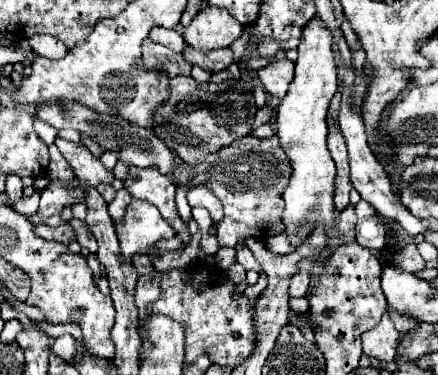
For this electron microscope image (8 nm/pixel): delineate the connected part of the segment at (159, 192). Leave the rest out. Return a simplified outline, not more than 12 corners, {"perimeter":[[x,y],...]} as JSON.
{"perimeter":[[129,168],[125,186],[133,198],[155,204],[175,228],[177,238],[191,240],[179,220],[173,178],[157,168]]}

